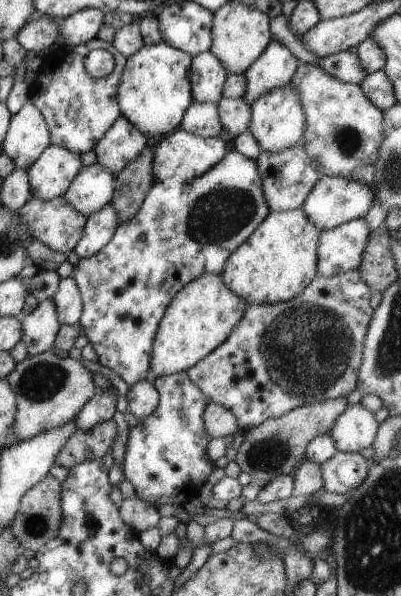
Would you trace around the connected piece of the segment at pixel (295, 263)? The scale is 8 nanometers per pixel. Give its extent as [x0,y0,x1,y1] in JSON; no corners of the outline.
[220,207,321,306]

